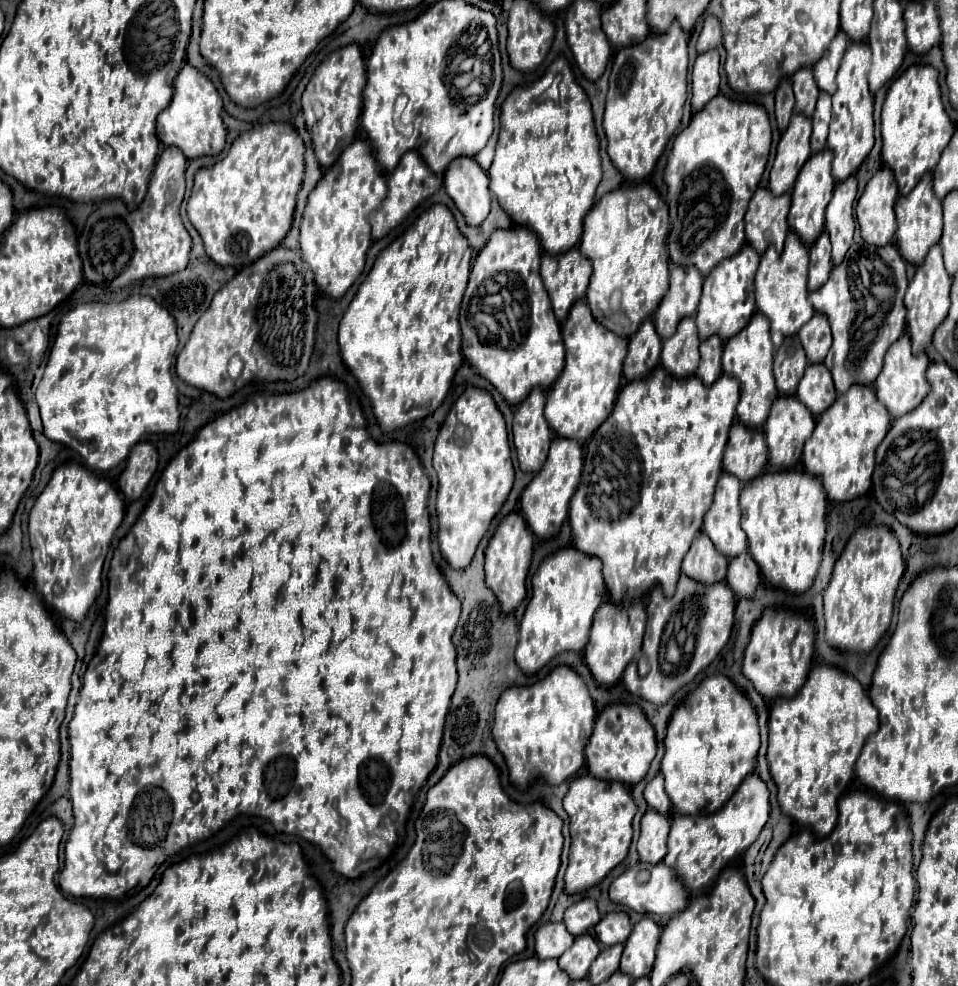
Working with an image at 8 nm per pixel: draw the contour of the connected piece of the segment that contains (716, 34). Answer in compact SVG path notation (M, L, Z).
M708 16L704 20L704 28L700 32L696 50L698 52L706 52L712 48L718 48L722 44L722 22L718 16Z

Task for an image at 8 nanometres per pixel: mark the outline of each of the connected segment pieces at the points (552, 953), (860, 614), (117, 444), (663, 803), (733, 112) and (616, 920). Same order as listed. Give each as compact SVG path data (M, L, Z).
M546 924L540 926L534 934L534 950L536 956L542 960L548 958L560 958L564 950L568 950L568 946L574 942L574 936L566 930L566 924Z
M860 526L846 542L844 552L836 560L832 580L828 588L824 590L824 618L826 618L826 640L830 646L840 650L856 650L856 652L868 652L872 650L880 636L888 630L892 620L892 608L894 608L894 594L898 588L898 582L904 574L904 558L900 554L900 542L892 534L888 526L880 526L880 540L878 540L878 528L876 526Z
M134 294L124 302L84 302L74 306L58 326L46 372L36 390L44 434L76 450L90 470L104 472L120 464L144 434L176 432L180 418L178 388L170 374L176 348L176 322L150 296Z
M656 774L644 788L644 798L648 802L648 806L656 812L662 812L662 814L668 814L670 812L670 798L664 790L664 780L662 780L662 774Z
M718 94L708 106L704 106L700 112L696 112L688 124L688 128L684 128L676 140L674 140L674 146L672 146L672 152L668 156L668 164L666 164L666 170L664 170L664 180L668 184L668 206L670 206L670 224L672 224L672 230L668 234L668 252L670 252L670 258L676 262L676 264L694 264L704 276L718 264L722 262L724 258L730 258L734 256L746 242L744 238L744 214L746 214L746 208L748 208L748 202L754 194L754 190L758 188L758 182L762 178L762 172L766 168L766 162L768 162L768 154L770 154L770 144L772 144L772 130L770 130L770 120L768 120L768 114L766 114L766 108L762 104L750 104L750 102L744 102L744 104L738 104L738 102L732 102L730 98Z
M610 912L610 914L604 914L600 918L600 922L594 926L594 930L596 930L598 940L604 946L622 944L628 938L630 930L632 930L630 916L626 912Z

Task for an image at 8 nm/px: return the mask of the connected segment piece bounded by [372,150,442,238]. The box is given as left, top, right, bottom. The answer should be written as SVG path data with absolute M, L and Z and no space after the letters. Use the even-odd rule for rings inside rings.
M410 150L402 156L398 168L388 176L388 196L382 202L382 206L372 214L372 236L382 238L386 236L392 228L396 228L424 198L432 196L438 188L442 186L442 178L430 170L430 166L424 162L424 158L416 152Z

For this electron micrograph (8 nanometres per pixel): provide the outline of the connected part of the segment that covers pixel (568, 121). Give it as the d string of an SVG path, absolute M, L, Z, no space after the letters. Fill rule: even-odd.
M554 64L540 80L516 86L508 94L500 110L500 134L488 176L502 210L508 212L514 224L534 230L546 252L560 254L578 244L582 220L594 204L602 168L592 106L590 100L586 104L584 90L574 82L572 72L558 70ZM558 72L562 74L560 102L536 100L542 86L552 84Z

